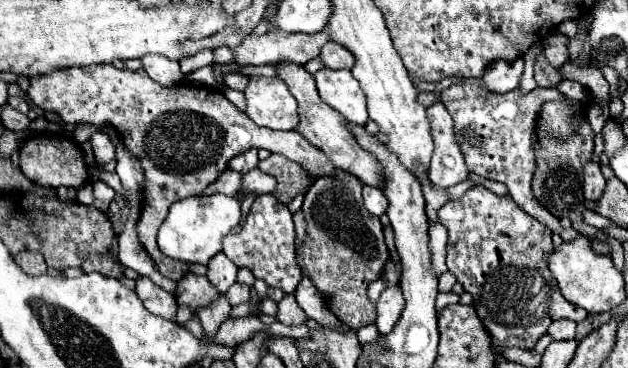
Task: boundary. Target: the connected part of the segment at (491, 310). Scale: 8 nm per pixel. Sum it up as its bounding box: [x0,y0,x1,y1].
[437,185,585,349]

